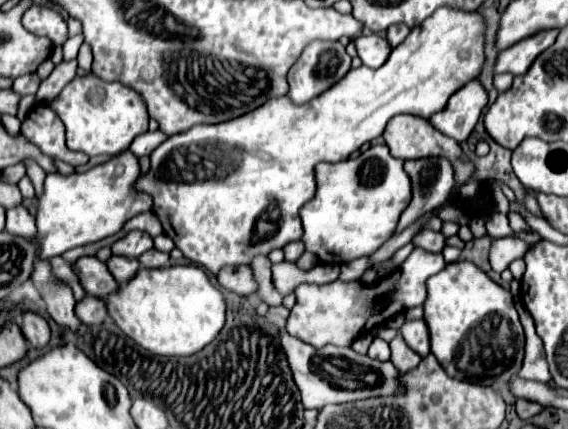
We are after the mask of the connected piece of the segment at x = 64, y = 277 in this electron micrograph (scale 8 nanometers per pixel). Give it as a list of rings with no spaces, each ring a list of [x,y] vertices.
[[[55,256],[55,258],[51,258],[51,260],[49,260],[49,264],[51,264],[51,272],[53,272],[53,276],[55,276],[59,282],[67,284],[67,286],[73,290],[73,294],[75,294],[75,300],[77,300],[77,302],[79,302],[79,300],[83,300],[83,298],[87,296],[85,288],[81,286],[79,276],[77,276],[77,274],[75,274],[75,270],[73,270],[73,262],[67,262],[65,258]]]

